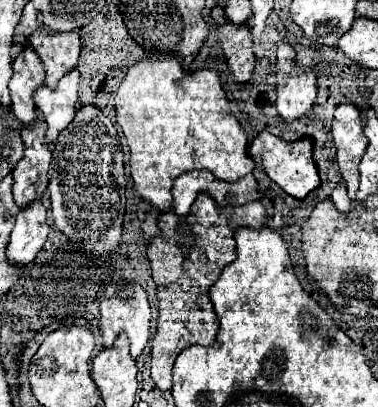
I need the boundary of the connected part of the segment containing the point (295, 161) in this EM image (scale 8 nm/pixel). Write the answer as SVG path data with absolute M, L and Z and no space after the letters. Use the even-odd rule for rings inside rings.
M261 131L249 145L249 155L253 159L261 159L261 165L265 173L291 197L305 199L313 189L319 187L319 173L315 167L315 161L311 157L311 143L307 139L287 143L281 137L275 137L267 131Z

